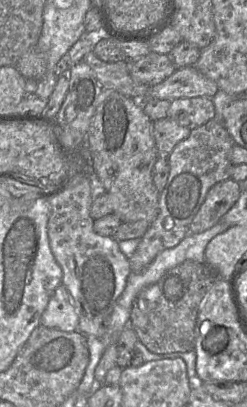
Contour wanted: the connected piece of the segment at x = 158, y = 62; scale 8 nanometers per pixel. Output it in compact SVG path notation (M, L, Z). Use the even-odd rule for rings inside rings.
M150 52L134 60L128 60L128 70L132 78L148 86L156 85L170 75L177 68L168 55Z

